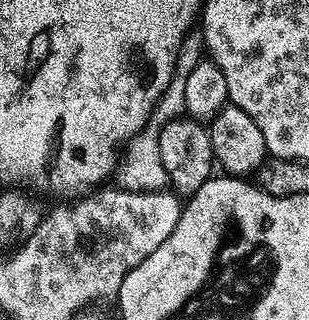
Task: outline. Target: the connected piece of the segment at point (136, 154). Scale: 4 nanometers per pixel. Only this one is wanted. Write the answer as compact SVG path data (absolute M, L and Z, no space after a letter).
M193 29L188 32L182 45L180 55L176 59L176 74L173 75L168 88L162 93L162 97L157 101L156 108L150 113L146 125L136 134L135 138L128 143L126 152L118 165L119 186L125 191L134 193L150 193L151 191L162 191L169 186L166 168L162 165L161 146L159 138L162 135L164 126L181 118L185 114L184 105L186 103L186 81L184 76L194 69L206 55L204 46L204 32L200 29Z

